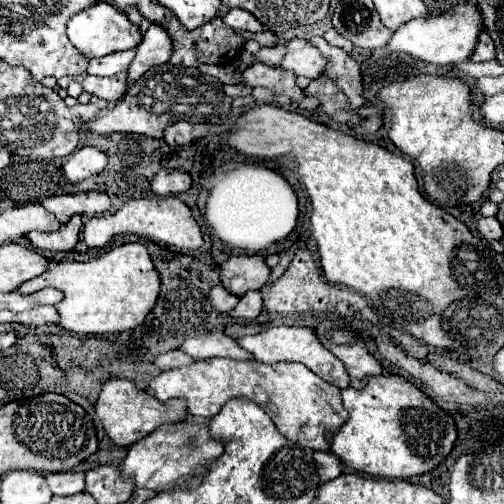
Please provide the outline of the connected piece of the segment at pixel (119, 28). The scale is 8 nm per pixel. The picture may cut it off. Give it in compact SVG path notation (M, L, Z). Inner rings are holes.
M96 3L96 5L72 15L70 21L68 21L68 39L70 39L70 43L88 59L104 57L104 55L116 53L116 51L134 49L140 43L140 37L142 37L140 29L128 21L126 13L118 11L110 3Z

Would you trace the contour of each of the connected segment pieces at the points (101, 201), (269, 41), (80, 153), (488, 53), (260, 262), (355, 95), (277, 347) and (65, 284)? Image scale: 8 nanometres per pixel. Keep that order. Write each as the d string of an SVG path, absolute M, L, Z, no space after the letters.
M90 191L90 193L78 193L78 195L48 197L42 205L60 223L68 223L72 215L88 215L88 217L104 215L110 209L110 199L104 193Z
M236 31L236 33L238 33L238 35L242 35L242 37L250 37L250 39L258 41L262 47L266 47L266 45L274 45L274 43L276 43L276 37L274 37L274 33L272 33L272 31L258 31L258 33Z
M82 147L70 155L70 159L64 165L64 175L70 183L80 183L92 175L98 175L104 171L108 163L106 153L102 153L96 147Z
M482 31L480 37L478 37L478 45L476 45L476 49L472 51L470 61L480 63L480 61L490 61L490 59L494 59L494 43L492 43L490 35L488 35L486 31Z
M262 255L230 257L220 265L222 285L236 297L244 297L246 291L260 291L270 279L270 267Z
M310 35L306 37L312 45L318 47L318 51L326 57L326 69L324 69L324 77L332 79L340 91L348 97L348 105L352 109L362 107L364 105L364 97L362 97L362 77L360 77L360 65L342 49L328 45L322 37Z
M272 327L268 331L258 333L258 335L244 335L244 337L236 339L236 343L240 347L244 347L246 351L250 351L256 361L262 361L268 365L278 363L278 361L298 361L298 363L306 365L312 373L320 375L324 381L336 385L338 389L346 389L350 383L342 361L336 359L328 349L324 349L320 345L320 341L316 339L312 329L306 329L306 327Z
M124 243L94 261L58 261L50 263L44 275L26 281L16 291L30 293L44 287L54 287L64 293L64 299L56 303L60 315L58 325L70 333L88 335L88 333L120 333L134 329L144 321L148 311L154 307L160 279L148 255L148 249L142 243Z

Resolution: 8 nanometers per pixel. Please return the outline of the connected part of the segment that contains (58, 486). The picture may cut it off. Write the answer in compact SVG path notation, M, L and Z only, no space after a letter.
M50 473L46 481L54 495L78 495L84 491L84 473Z

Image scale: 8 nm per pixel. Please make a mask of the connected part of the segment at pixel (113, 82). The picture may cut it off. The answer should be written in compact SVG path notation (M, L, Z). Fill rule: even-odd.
M116 73L112 77L94 77L94 75L76 75L76 81L82 85L82 89L90 95L96 95L106 101L118 101L128 85L126 85L126 73Z

